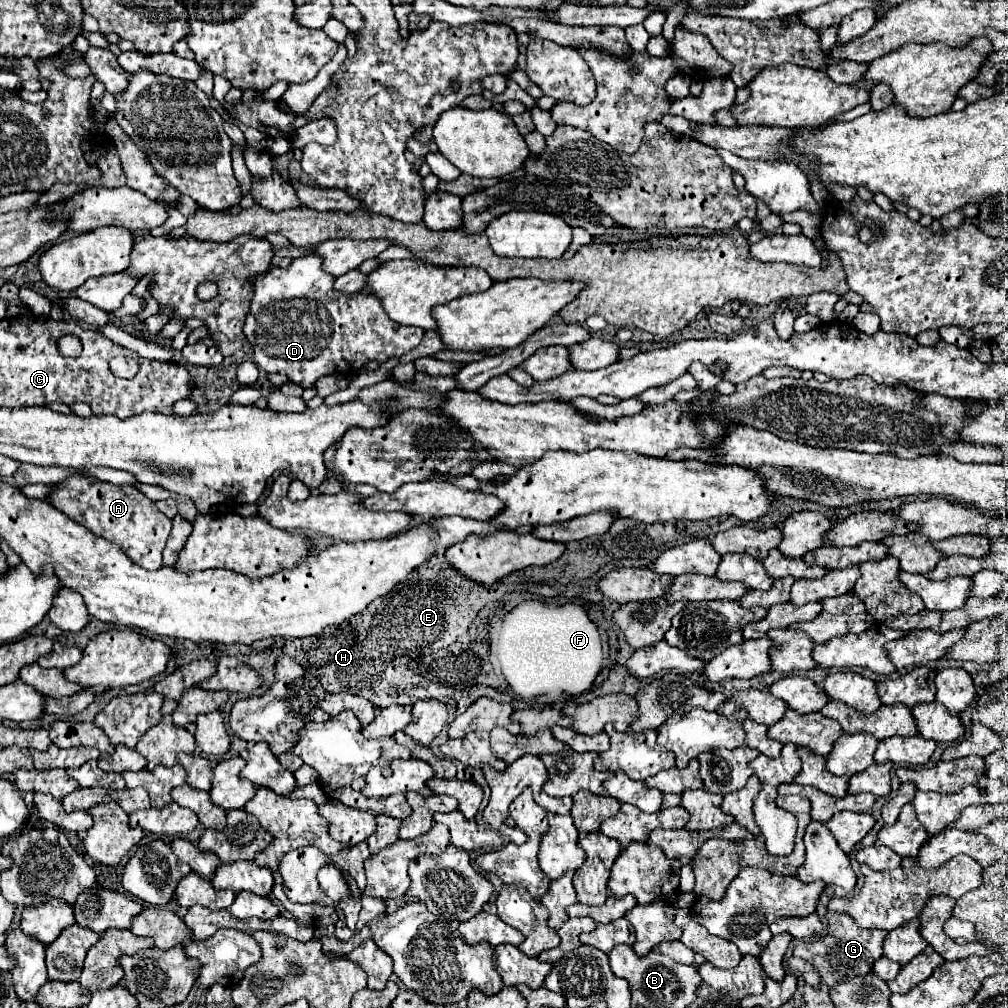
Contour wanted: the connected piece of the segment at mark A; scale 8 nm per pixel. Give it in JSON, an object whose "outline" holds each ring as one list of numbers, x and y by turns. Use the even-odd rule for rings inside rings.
{"outline":[[71,476,69,480,55,484,49,498,57,510,61,510,73,522,91,530,93,534,121,546,125,554,129,554,129,558,145,570,157,570,163,566,161,552,173,524,155,508,155,502,141,494,137,488,105,484,85,476]]}

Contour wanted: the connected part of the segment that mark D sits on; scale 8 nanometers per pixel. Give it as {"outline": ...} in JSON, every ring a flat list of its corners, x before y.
{"outline":[[319,254,299,256,289,268,273,268,257,276,251,284,255,290,251,302,251,314,245,322,245,338,255,352,255,364,265,372,285,374,291,382,311,388,319,376,325,374,357,374,367,362,385,362,391,356,403,356,413,350,425,330,417,326,401,326,393,322,377,296,371,294,343,294,333,288,335,276,323,270,323,258]]}

